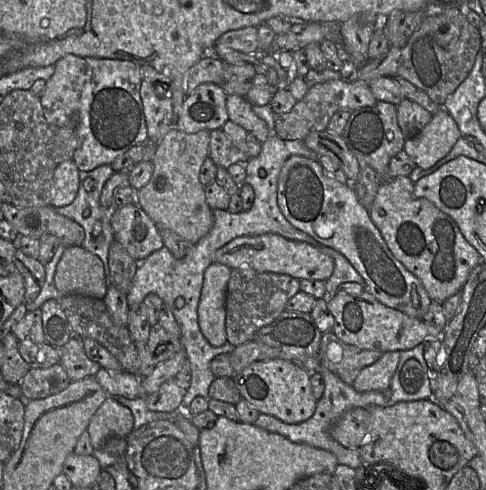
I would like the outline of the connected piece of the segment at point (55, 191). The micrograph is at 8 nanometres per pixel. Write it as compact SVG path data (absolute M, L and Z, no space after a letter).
M73 159L61 162L55 169L51 187L51 205L54 208L71 204L80 185L79 169Z

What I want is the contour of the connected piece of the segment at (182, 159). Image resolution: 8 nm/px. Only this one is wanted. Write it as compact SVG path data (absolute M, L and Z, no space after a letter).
M172 128L158 143L152 159L154 169L151 179L136 191L134 203L147 213L158 229L173 231L189 245L198 242L213 226L213 212L206 202L205 186L199 179L201 166L209 156L209 144L208 130L189 134Z

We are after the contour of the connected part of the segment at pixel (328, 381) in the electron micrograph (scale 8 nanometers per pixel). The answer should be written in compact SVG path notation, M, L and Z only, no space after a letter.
M320 368L320 373L325 382L325 390L323 396L317 400L316 410L312 417L301 423L289 424L275 416L260 413L254 424L267 431L278 433L292 442L308 444L327 450L336 456L339 464L356 470L363 465L359 449L349 449L339 444L331 437L330 428L349 409L356 407L370 408L372 406L384 407L387 406L387 402L389 402L390 399L386 400L383 392L380 391L358 392L352 385L346 384L336 374L325 368Z

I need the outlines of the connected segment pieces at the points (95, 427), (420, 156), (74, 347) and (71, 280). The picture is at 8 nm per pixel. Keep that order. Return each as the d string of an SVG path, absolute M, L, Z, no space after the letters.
M108 396L93 415L87 431L94 449L102 449L105 442L113 437L127 437L133 430L134 418L131 410Z
M444 107L414 137L406 139L403 150L416 166L427 169L445 157L460 137L459 128Z
M73 336L59 349L60 364L64 367L71 381L79 381L87 377L95 377L102 369L100 364L94 362L86 355L83 340Z
M69 246L65 248L56 267L54 284L57 290L64 296L74 294L103 299L108 289L102 261L82 246Z

